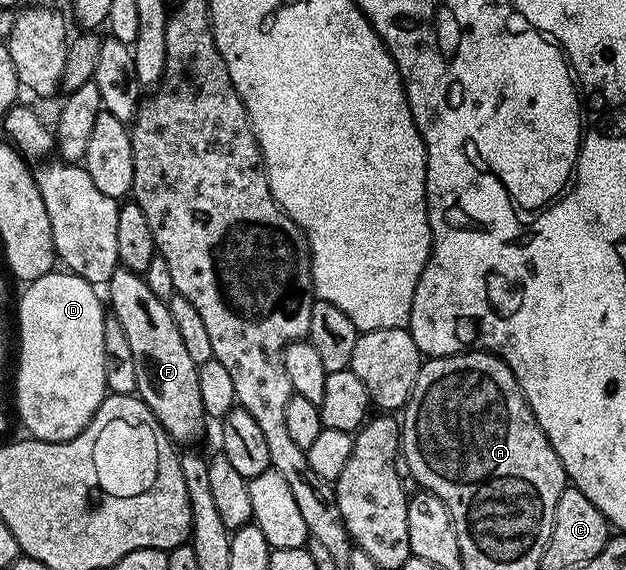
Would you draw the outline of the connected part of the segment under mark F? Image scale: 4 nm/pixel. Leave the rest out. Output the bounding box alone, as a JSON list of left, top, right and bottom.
[107,267,205,442]

